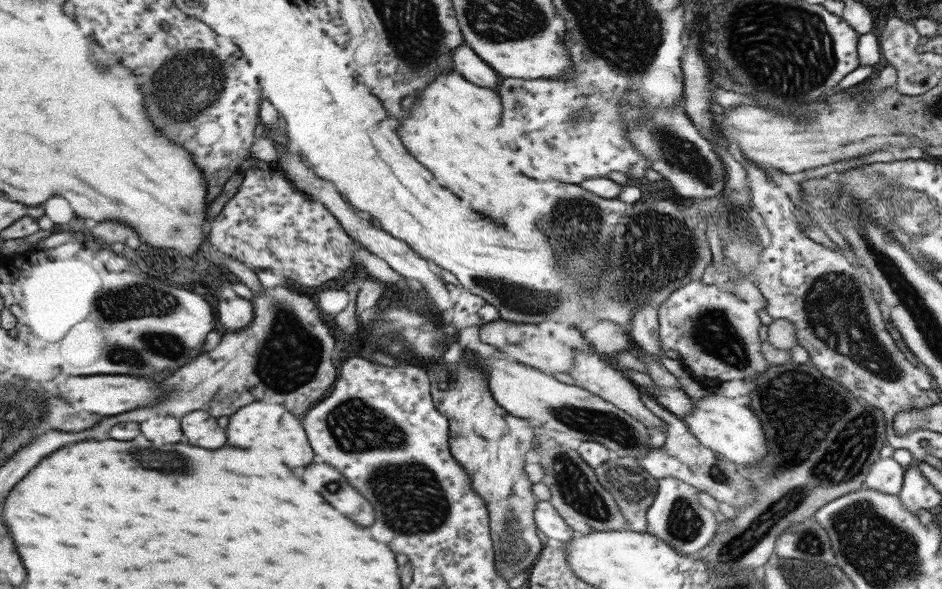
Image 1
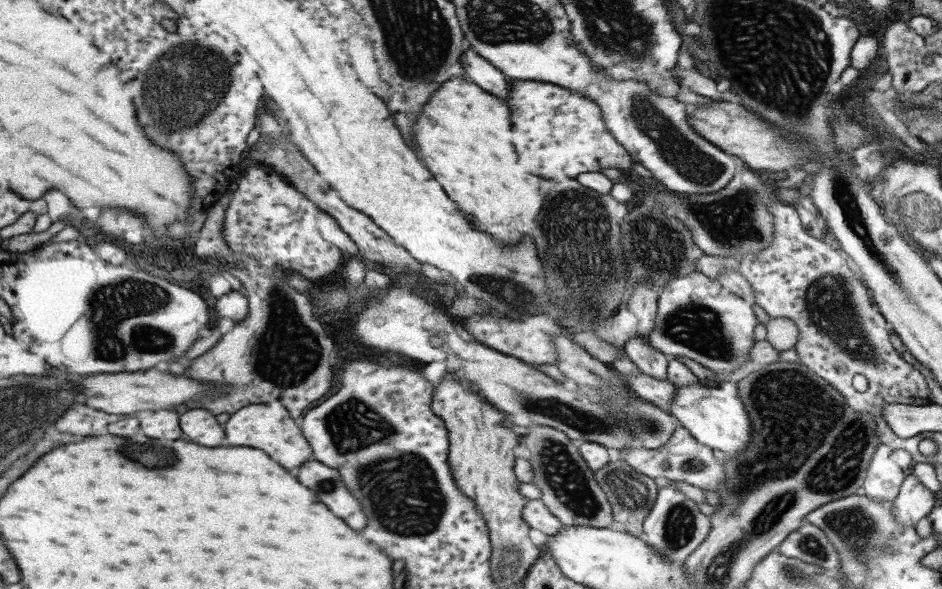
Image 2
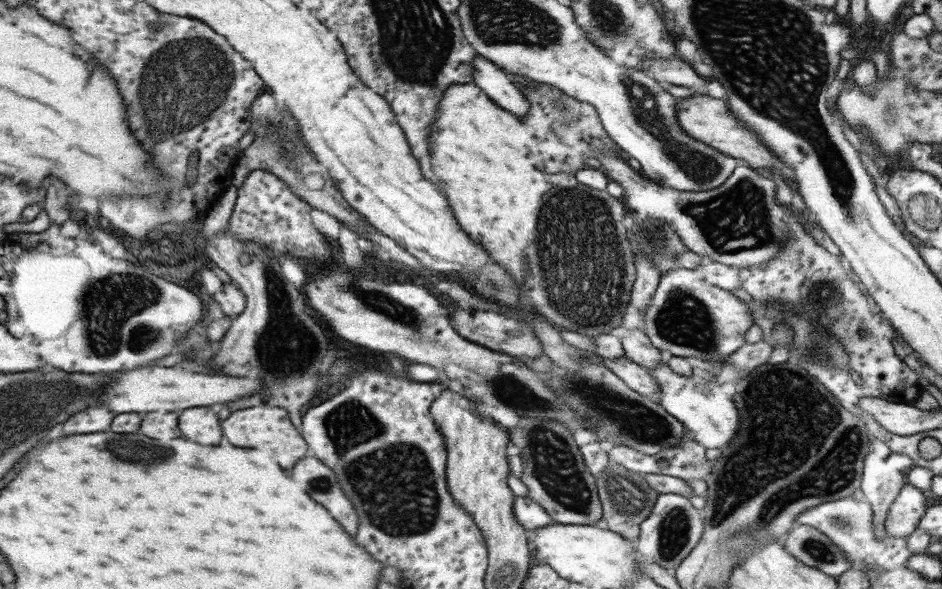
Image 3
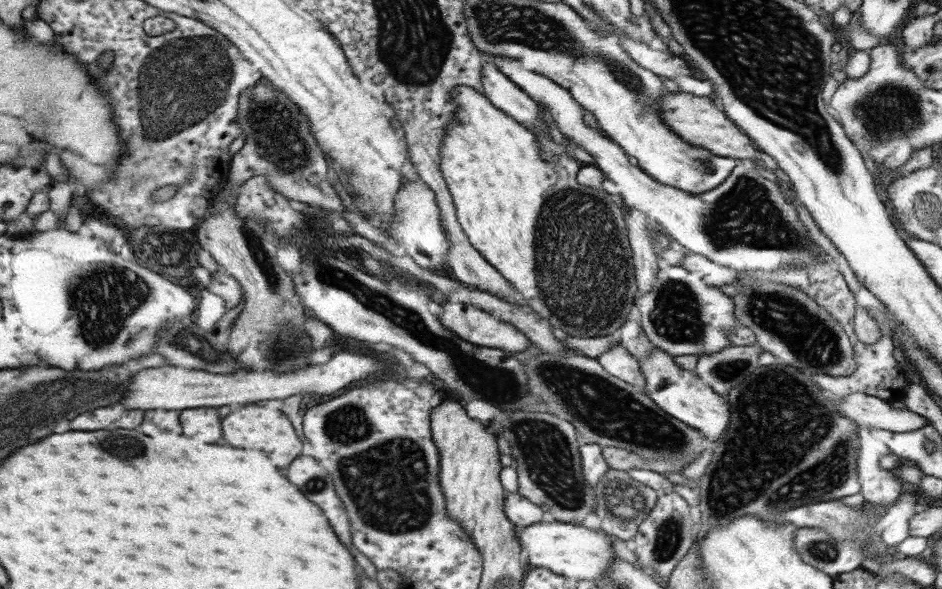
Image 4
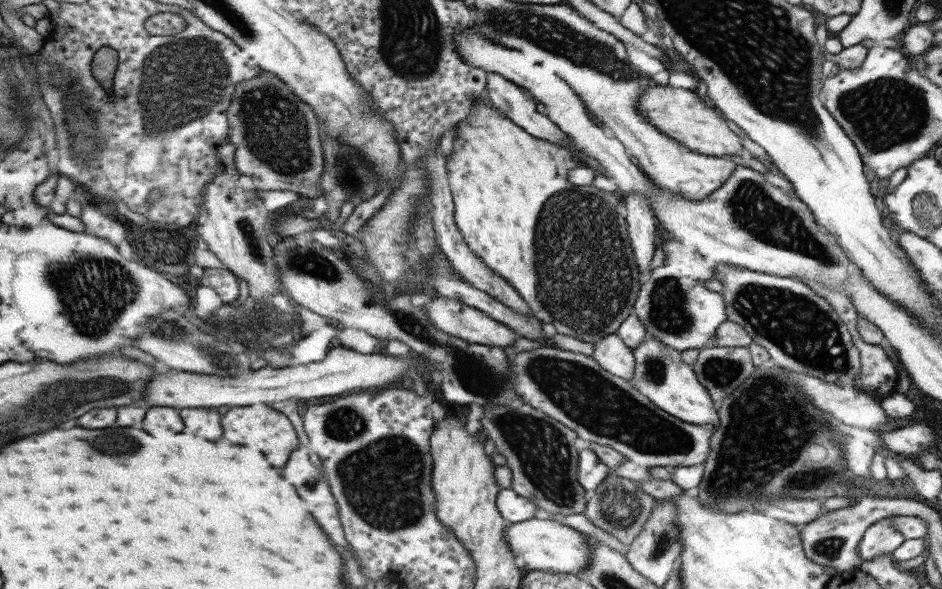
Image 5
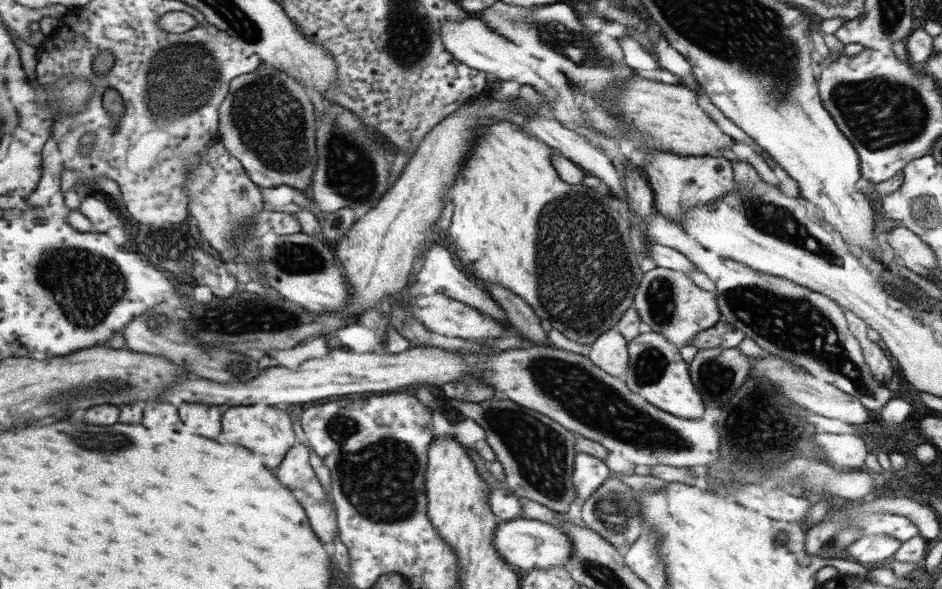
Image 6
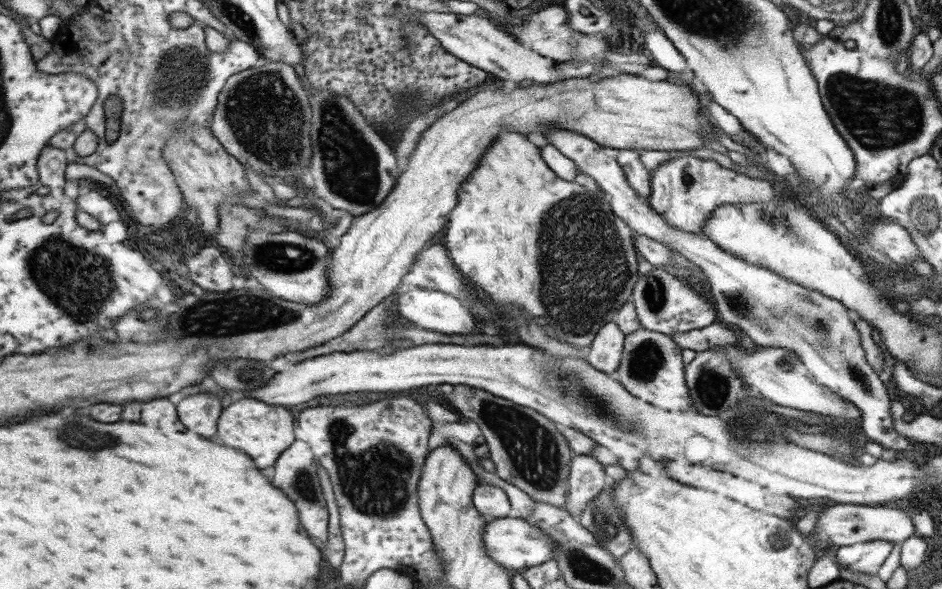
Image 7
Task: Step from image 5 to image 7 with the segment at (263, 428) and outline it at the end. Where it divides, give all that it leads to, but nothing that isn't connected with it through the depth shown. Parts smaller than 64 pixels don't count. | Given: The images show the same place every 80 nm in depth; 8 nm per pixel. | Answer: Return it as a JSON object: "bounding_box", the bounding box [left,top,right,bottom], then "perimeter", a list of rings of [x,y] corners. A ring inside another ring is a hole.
{"bounding_box":[217,398,293,468],"perimeter":[[[241,398],[221,410],[217,420],[217,436],[225,446],[245,452],[257,468],[273,466],[277,456],[293,442],[293,422],[285,407],[267,405],[259,399]]]}

